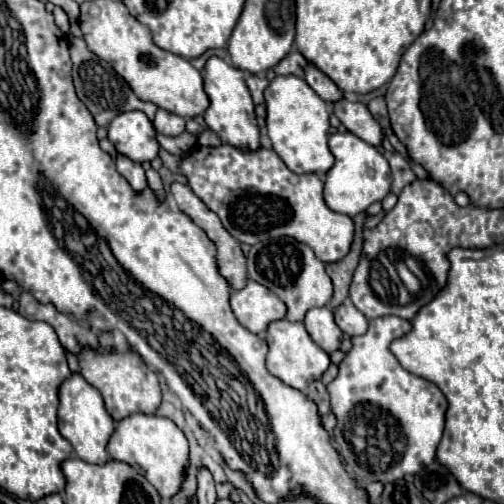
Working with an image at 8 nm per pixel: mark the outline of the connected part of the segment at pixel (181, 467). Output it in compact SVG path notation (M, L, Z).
M129 415L115 425L107 451L111 459L137 469L137 473L141 473L157 489L165 503L181 491L185 469L189 467L189 443L171 419L159 415Z

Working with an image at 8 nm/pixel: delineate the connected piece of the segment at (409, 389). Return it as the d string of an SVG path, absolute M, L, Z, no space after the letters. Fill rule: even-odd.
M395 315L371 319L367 333L361 337L353 337L351 351L339 363L339 375L327 385L327 391L331 395L331 407L333 413L337 415L339 435L345 437L355 455L355 459L347 463L347 471L357 479L383 481L383 483L397 481L407 473L415 475L421 467L429 465L435 459L435 451L445 427L447 399L435 383L405 371L397 361L397 357L389 351L389 345L395 339L407 335L411 329L413 329L411 321Z

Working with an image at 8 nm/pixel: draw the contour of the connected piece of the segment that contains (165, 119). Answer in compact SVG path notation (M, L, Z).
M157 109L153 125L155 125L157 133L167 135L167 137L177 137L185 131L185 119L181 119L179 115L171 115L163 109Z

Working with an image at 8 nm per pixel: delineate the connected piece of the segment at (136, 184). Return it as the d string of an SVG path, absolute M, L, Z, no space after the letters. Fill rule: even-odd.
M117 155L117 171L131 183L131 187L135 189L135 191L141 191L145 185L147 185L147 181L145 181L145 171L143 171L143 167L139 165L139 163L135 163L135 161L131 161L129 157L125 157L125 155Z

